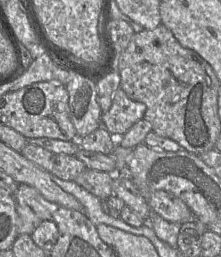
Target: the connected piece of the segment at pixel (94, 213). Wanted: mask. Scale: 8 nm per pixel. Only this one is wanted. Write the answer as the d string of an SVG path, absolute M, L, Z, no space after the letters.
M51 175L52 180L65 192L74 196L83 206L84 214L95 225L106 224L138 235L138 229L131 225L120 222L120 218L114 218L106 214L102 209L102 200L91 194L74 181L62 180Z

